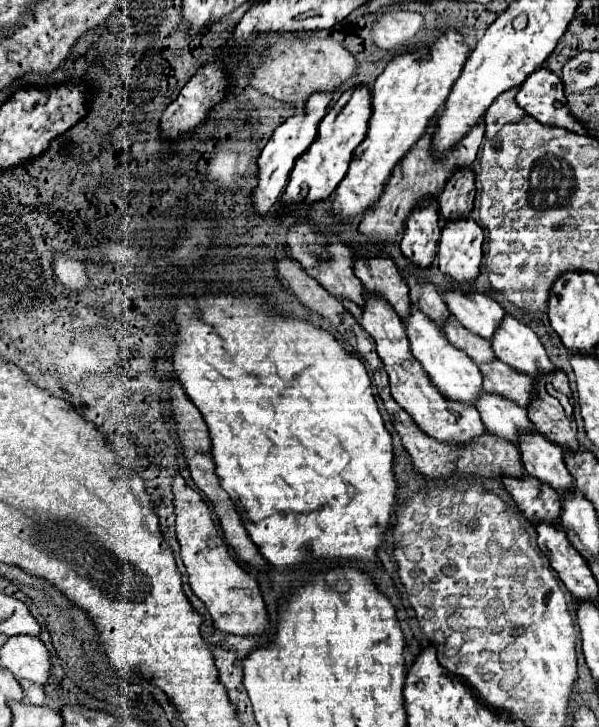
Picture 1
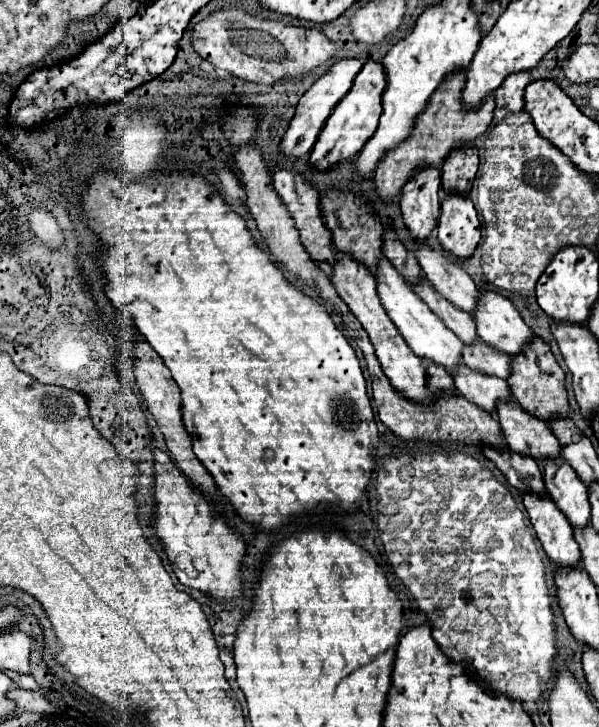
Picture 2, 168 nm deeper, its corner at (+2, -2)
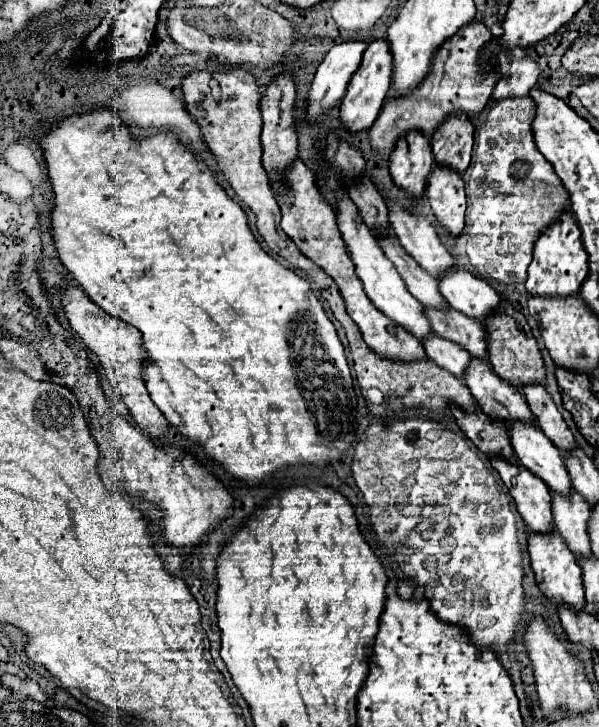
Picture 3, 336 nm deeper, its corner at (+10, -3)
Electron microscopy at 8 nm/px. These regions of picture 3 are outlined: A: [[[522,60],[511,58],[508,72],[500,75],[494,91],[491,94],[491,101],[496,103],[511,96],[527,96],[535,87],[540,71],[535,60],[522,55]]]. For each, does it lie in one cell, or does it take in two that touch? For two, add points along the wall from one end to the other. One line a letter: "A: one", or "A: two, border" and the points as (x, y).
A: one

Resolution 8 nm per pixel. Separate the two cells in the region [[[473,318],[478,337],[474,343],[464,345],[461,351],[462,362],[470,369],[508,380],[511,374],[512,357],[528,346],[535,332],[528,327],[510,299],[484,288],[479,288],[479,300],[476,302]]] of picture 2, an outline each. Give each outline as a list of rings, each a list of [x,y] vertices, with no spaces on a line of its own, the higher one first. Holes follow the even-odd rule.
[[[479,288],[473,318],[478,336],[512,357],[523,351],[535,335],[512,301],[492,290]]]
[[[480,336],[474,343],[464,345],[461,358],[470,369],[494,375],[499,379],[508,380],[511,374],[512,356],[489,346]]]

